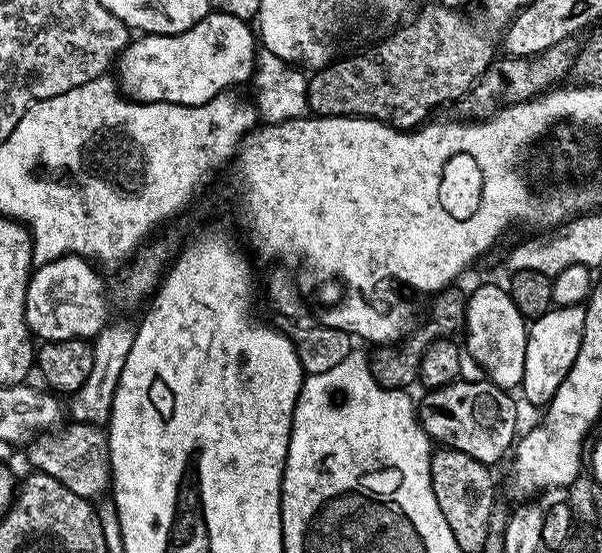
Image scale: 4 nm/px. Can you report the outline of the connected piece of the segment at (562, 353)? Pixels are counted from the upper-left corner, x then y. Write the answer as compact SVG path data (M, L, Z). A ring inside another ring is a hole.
M581 304L560 308L554 306L529 325L520 392L532 405L545 407L557 392L558 386L565 380L570 366L577 360L584 333L585 310L586 306Z

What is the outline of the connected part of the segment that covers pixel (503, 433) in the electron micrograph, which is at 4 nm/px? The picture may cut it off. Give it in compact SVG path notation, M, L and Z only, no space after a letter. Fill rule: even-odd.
M461 378L441 388L425 391L423 393L425 396L418 400L418 415L420 424L426 430L429 440L446 448L462 450L462 454L470 454L470 458L474 458L483 464L496 466L496 463L507 452L509 455L510 449L518 436L518 431L516 432L516 404L508 397L511 395L505 389L499 388L497 384L493 384L487 378L479 379L467 380L467 378Z

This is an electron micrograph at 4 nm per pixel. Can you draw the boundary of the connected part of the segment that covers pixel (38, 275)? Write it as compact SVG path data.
M63 256L49 264L41 264L28 279L26 290L26 322L37 341L88 340L99 336L109 323L108 296L104 293L104 280L99 276L97 265L82 256Z

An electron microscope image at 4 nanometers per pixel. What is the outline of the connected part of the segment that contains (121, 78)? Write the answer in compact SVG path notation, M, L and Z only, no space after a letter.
M212 10L198 22L194 22L194 26L185 32L169 36L144 34L136 39L133 39L120 53L114 65L114 76L120 91L128 99L136 100L139 104L166 102L182 106L202 106L210 102L210 98L225 95L229 90L235 89L232 88L235 84L247 85L253 79L258 53L258 36L249 21L238 18L234 14Z

